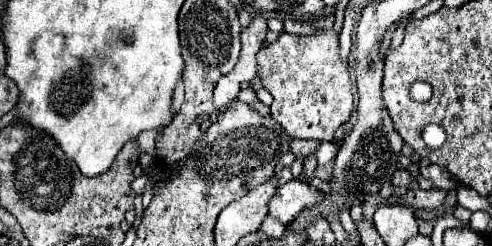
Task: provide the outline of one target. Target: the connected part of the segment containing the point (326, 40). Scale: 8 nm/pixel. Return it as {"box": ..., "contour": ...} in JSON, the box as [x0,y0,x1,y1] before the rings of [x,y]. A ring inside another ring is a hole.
{"box":[257,28,353,142],"contour":[[[333,28],[313,36],[283,32],[257,54],[257,70],[263,88],[273,96],[271,114],[291,138],[331,142],[335,130],[349,120],[353,90],[349,68],[339,58],[339,36]]]}

